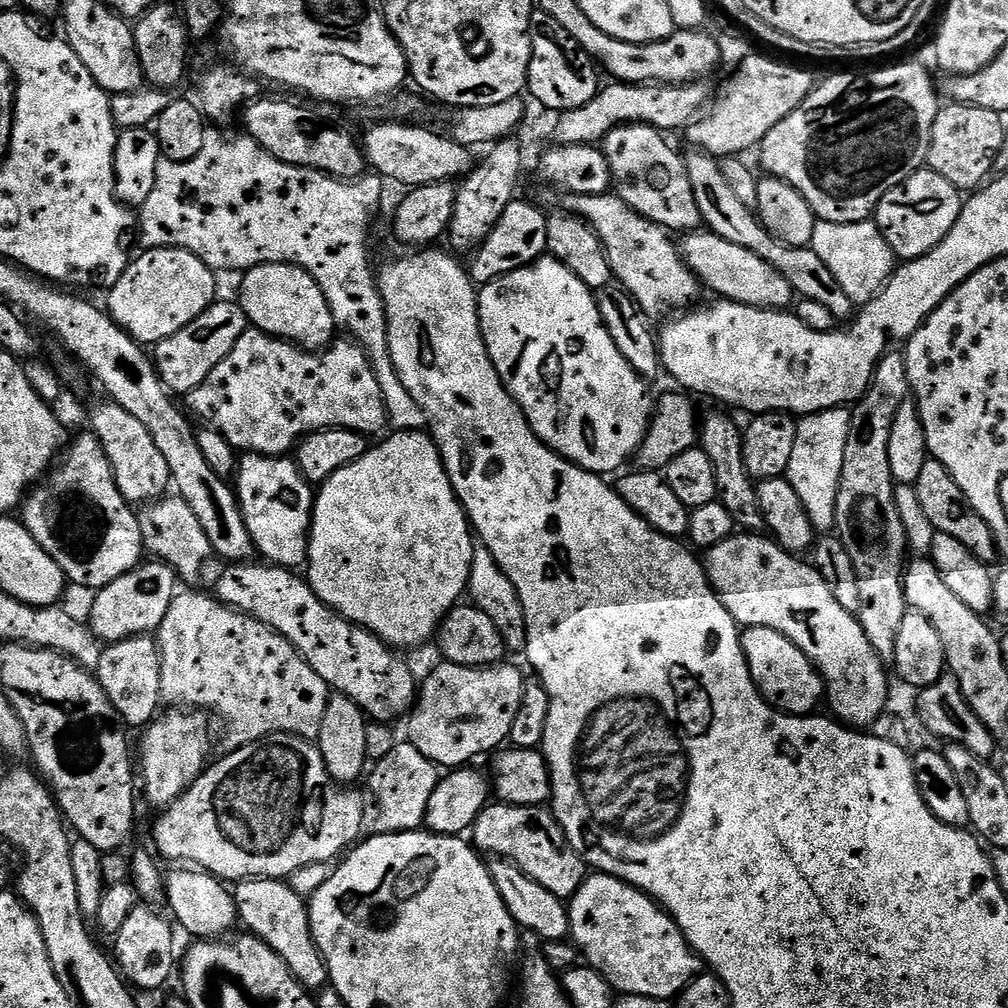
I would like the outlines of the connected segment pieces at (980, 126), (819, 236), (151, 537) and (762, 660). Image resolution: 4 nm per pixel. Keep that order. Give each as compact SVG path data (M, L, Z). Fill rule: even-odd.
M945 103L934 118L934 130L930 130L927 167L942 174L942 178L956 188L979 189L993 175L996 159L1002 150L1002 138L1006 134L1004 120L1001 113L982 110L982 106Z
M863 220L857 224L819 221L814 226L814 238L810 247L814 254L818 254L818 258L822 258L822 262L826 262L830 274L838 278L842 290L846 290L856 306L869 304L884 289L894 271L892 247L881 234L880 227L872 220Z
M168 494L159 500L153 500L151 504L143 505L139 509L138 515L140 517L140 533L142 534L145 553L149 557L155 558L159 563L170 565L173 571L176 572L177 577L183 583L184 580L188 583L185 585L195 585L192 583L199 578L200 571L208 564L208 559L213 559L214 553L210 546L210 538L206 538L206 530L202 530L202 525L198 523L194 510L190 510L190 506L179 494Z
M766 626L744 628L740 633L740 645L752 675L756 689L767 704L777 712L786 712L790 716L806 716L817 711L816 708L825 699L824 679L812 664L812 659L804 653L790 638L770 630Z

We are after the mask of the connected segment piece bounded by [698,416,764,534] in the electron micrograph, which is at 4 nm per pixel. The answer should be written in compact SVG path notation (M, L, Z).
M708 416L699 421L698 444L704 449L706 458L714 466L714 482L716 483L716 499L726 506L730 518L734 518L737 529L756 534L764 528L762 506L758 506L756 484L746 470L746 462L742 458L741 429L728 416Z

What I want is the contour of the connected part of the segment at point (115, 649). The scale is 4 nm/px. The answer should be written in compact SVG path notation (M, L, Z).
M151 635L132 636L129 640L107 645L94 675L102 686L106 698L110 698L114 710L124 719L129 729L135 730L140 727L143 729L157 719L161 711L159 708L162 708L160 698L162 674L160 646Z

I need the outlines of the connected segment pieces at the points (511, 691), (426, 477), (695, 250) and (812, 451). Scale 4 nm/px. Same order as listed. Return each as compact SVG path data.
M440 662L440 665L419 685L418 699L410 712L412 721L408 724L407 739L426 758L448 770L471 765L475 756L484 756L492 751L495 753L501 747L499 744L503 740L505 743L511 737L514 718L518 715L518 706L522 706L522 694L526 683L526 676L508 663L501 662L490 668L471 668Z
M421 430L419 432L398 432L393 431L392 437L389 440L384 440L380 445L369 447L369 450L365 456L358 458L350 466L346 466L342 470L338 470L331 478L325 482L325 484L319 485L318 491L314 496L314 503L312 506L312 529L308 531L308 559L306 561L306 579L308 585L314 590L314 594L323 602L328 608L333 608L339 616L343 616L344 619L348 620L352 624L358 625L359 628L364 628L367 632L372 632L384 641L385 644L391 646L396 650L404 650L400 648L416 648L419 644L424 644L428 639L437 635L440 624L444 621L444 615L455 608L457 604L461 603L462 597L468 591L468 579L470 578L470 566L472 565L472 549L474 547L474 533L471 524L468 522L468 513L465 512L464 507L460 505L460 500L456 496L456 492L452 488L452 483L448 477L448 472L444 468L444 459L440 457L440 450L436 447L435 440L432 439L431 435L427 431Z
M707 230L689 231L683 239L678 247L684 263L707 291L709 288L717 292L717 297L773 310L787 309L793 303L794 293L790 282L786 282L786 278L782 278L774 266L758 258L758 254L750 254L750 250L742 250L742 246L734 246L734 242L726 242Z
M842 407L813 412L796 425L794 454L790 454L786 479L794 486L794 490L798 490L798 498L802 498L802 506L812 526L820 534L831 533L836 527L836 491L840 485L842 454L846 450L851 421L851 411Z

